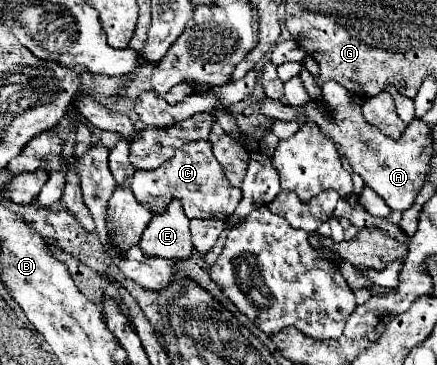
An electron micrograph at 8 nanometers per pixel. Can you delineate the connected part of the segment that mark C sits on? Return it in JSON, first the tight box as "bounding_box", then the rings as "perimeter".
{"bounding_box":[127,141,241,219],"perimeter":[[[209,141],[187,143],[167,159],[163,167],[157,167],[155,171],[135,171],[127,183],[139,203],[147,205],[153,213],[161,213],[171,199],[179,199],[189,219],[227,219],[241,201],[241,189],[227,181],[219,161],[213,157]]]}

